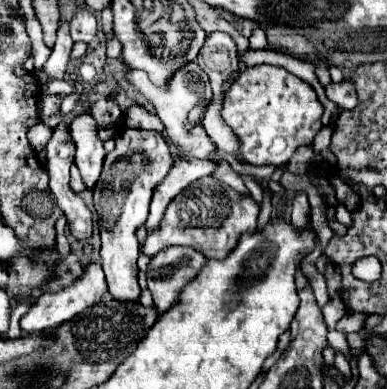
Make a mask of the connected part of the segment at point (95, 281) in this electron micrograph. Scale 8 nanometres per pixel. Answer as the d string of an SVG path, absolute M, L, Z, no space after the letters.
M92 262L92 264L84 266L82 276L80 276L74 284L70 284L70 286L66 286L66 288L62 288L62 290L56 290L56 292L44 292L44 294L34 302L34 306L22 316L20 326L22 326L22 330L28 332L28 334L52 330L52 328L56 328L58 324L68 322L70 318L78 316L78 314L80 314L82 310L86 310L88 306L98 304L98 302L104 298L104 294L106 294L104 270L102 270L100 262Z

